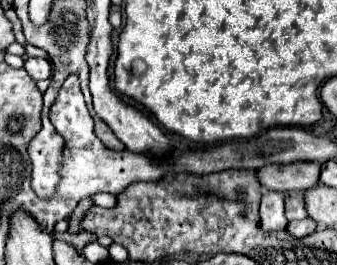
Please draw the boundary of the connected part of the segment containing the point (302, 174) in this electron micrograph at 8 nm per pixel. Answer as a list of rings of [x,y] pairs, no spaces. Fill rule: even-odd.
[[[299,161],[293,165],[267,165],[265,169],[259,169],[257,177],[263,187],[279,193],[289,191],[305,191],[309,187],[315,187],[319,183],[319,167],[315,161]]]

